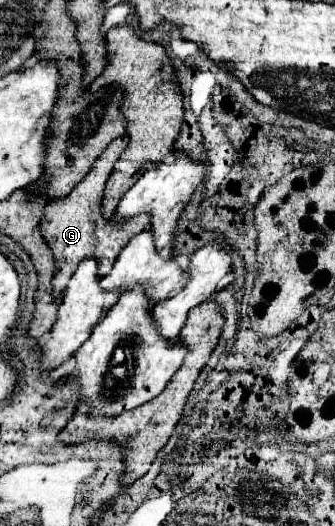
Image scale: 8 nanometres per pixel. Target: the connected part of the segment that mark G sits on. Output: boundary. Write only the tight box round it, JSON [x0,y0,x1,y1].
[41,135,151,295]

